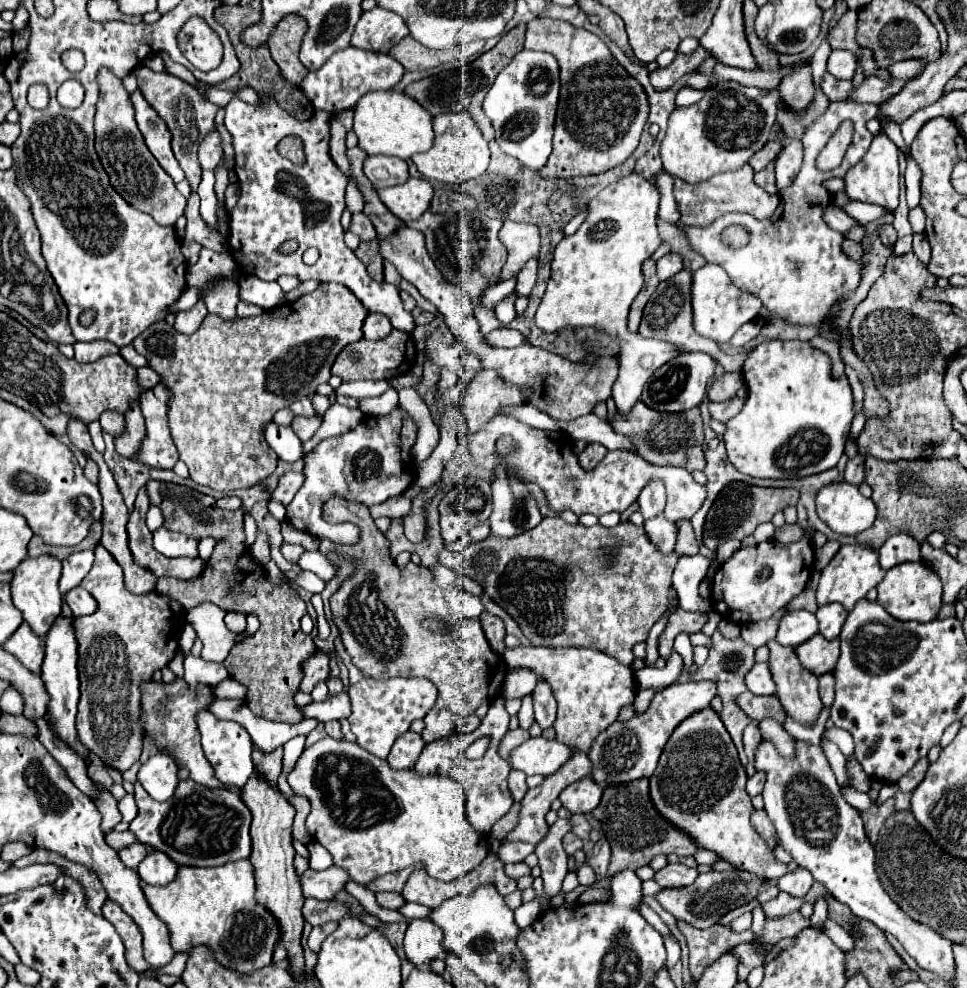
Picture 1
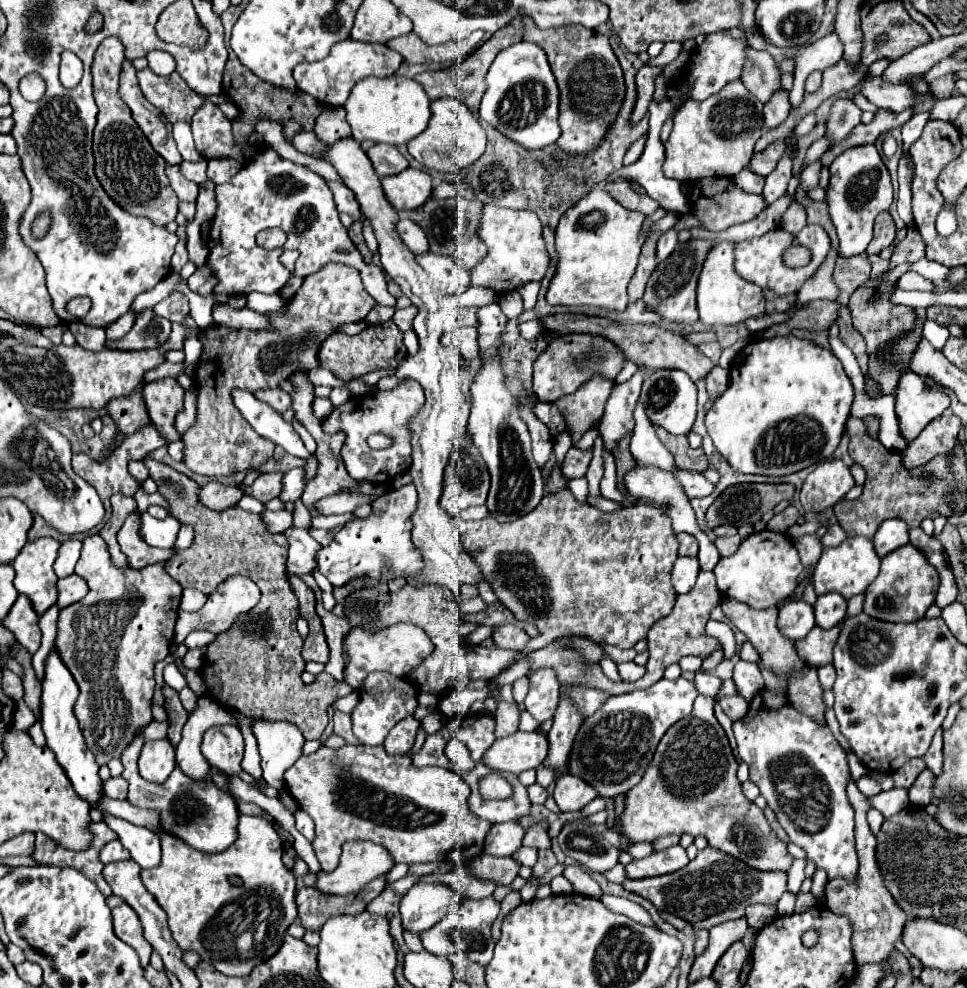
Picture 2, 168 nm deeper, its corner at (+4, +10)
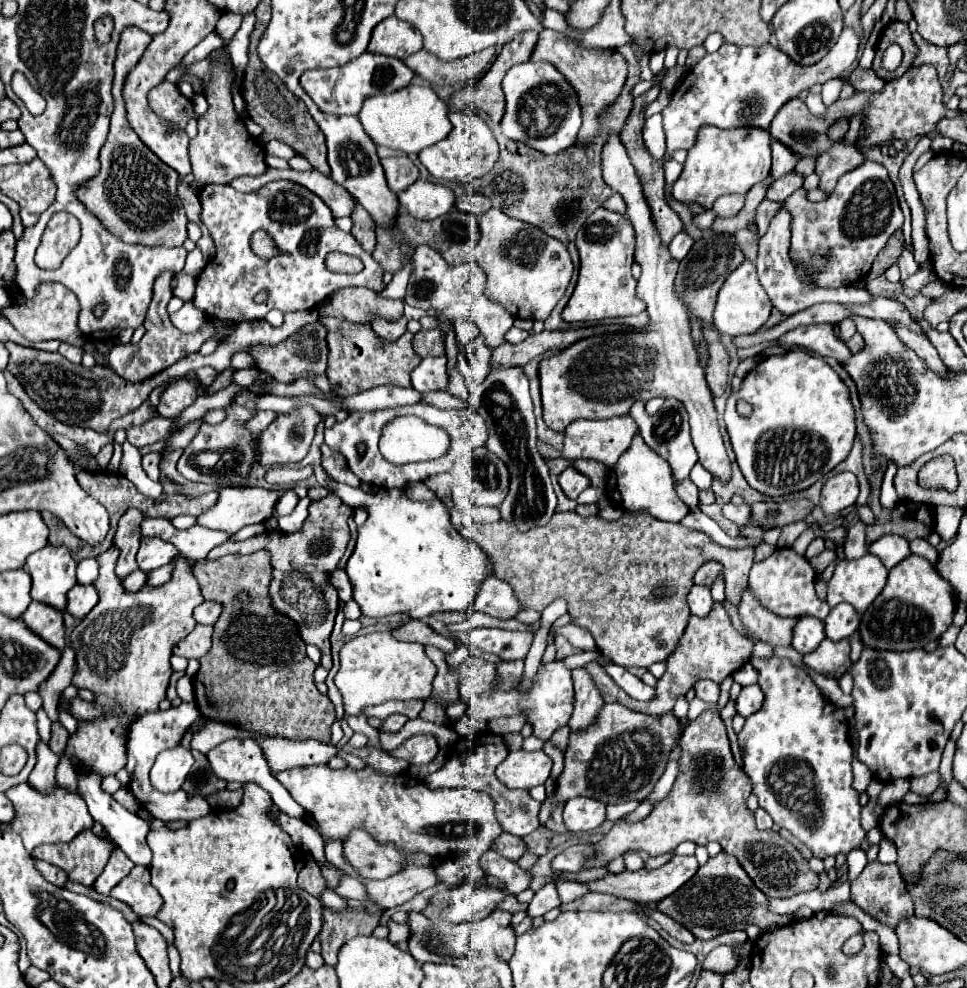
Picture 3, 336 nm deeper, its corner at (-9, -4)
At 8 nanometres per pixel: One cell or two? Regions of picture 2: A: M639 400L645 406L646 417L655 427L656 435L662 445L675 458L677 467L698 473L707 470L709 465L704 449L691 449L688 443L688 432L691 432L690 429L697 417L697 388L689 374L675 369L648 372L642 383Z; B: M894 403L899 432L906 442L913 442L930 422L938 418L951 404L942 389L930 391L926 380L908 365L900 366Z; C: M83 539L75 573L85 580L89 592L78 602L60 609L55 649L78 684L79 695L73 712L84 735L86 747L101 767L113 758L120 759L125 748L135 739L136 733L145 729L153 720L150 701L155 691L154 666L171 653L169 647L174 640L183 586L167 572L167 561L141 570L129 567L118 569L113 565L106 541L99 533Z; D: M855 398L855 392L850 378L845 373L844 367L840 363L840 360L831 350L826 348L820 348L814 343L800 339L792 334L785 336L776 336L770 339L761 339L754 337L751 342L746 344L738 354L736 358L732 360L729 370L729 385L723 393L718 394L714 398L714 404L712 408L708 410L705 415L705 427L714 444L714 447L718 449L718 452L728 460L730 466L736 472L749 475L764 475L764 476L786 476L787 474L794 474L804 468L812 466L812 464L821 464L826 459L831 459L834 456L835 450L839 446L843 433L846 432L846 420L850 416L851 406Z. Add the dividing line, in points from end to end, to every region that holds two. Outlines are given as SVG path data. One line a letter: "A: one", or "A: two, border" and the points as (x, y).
A: two, border (655, 427), (660, 426), (672, 434), (686, 435)
B: one
C: one
D: one

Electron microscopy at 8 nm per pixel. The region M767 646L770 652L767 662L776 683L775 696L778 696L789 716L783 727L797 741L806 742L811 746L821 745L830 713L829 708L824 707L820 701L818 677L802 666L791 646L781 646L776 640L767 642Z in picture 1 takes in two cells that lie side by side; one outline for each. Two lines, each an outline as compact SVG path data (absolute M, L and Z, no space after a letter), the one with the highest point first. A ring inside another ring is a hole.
M776 640L767 642L770 652L769 663L770 671L776 683L775 696L778 696L780 703L784 706L788 716L801 726L817 725L824 706L820 701L818 677L802 666L795 649L791 646L781 646Z
M825 707L821 712L817 725L801 726L801 724L792 721L792 718L788 717L783 727L795 740L806 742L806 744L810 744L811 746L819 746L821 745L821 740L823 740L825 724L829 720L829 717L829 708Z

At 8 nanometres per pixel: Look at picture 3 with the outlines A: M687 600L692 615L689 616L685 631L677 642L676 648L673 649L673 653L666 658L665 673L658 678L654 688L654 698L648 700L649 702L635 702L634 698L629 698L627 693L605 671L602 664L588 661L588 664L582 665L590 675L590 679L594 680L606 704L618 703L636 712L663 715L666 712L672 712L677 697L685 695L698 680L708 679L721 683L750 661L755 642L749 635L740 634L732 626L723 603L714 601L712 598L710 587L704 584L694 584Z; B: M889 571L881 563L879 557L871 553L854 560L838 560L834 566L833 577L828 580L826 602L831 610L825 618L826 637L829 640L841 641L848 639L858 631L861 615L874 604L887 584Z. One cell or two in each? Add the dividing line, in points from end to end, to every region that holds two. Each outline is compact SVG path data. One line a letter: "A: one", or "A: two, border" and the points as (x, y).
A: two, border (714, 601), (704, 616), (692, 615)
B: two, border (831, 608), (846, 601), (860, 615)

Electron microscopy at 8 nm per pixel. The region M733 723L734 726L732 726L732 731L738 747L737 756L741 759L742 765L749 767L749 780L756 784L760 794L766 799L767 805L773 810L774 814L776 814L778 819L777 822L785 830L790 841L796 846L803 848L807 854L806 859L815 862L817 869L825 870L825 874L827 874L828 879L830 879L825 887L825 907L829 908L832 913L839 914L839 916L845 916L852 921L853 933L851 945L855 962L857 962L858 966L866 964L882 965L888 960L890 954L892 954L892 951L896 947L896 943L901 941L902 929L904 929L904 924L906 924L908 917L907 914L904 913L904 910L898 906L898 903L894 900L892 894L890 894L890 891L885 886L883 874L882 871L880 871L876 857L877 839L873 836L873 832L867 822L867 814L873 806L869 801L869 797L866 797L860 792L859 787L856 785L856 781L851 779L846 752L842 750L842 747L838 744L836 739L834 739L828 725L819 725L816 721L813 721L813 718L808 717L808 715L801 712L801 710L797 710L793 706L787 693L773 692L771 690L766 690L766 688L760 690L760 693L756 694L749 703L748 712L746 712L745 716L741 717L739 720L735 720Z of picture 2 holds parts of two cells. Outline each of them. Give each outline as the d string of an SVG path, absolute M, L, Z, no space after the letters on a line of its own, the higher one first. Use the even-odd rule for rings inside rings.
M766 688L752 698L745 716L733 723L737 756L742 765L749 767L749 780L756 784L790 841L803 848L806 859L815 862L817 869L825 870L828 879L856 881L859 860L855 849L855 813L846 791L851 779L850 767L846 752L834 739L828 725L819 725L813 718L797 710L787 693Z
M849 779L846 788L847 798L855 813L855 849L859 860L856 881L848 882L842 878L830 879L825 887L826 904L832 913L845 916L852 921L852 951L857 965L882 965L901 941L902 929L908 919L904 910L885 886L882 871L876 857L877 839L867 822L867 814L873 808L869 797L860 792L856 781Z

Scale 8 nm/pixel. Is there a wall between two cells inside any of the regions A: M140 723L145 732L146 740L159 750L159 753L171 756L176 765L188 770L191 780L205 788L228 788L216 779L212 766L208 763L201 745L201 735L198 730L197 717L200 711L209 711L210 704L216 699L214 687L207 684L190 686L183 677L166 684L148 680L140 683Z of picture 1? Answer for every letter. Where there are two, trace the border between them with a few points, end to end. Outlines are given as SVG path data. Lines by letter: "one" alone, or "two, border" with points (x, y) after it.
A: one

